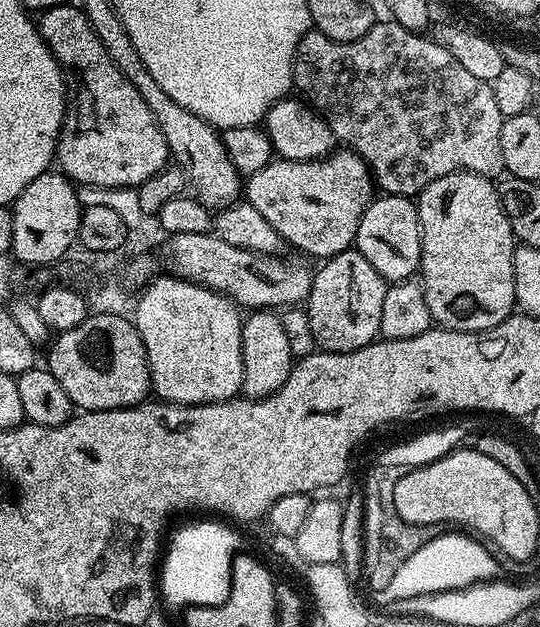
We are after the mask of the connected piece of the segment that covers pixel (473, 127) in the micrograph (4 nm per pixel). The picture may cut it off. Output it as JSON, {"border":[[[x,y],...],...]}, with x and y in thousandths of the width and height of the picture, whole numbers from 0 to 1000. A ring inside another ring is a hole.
{"border":[[[726,29],[715,33],[694,35],[674,61],[659,61],[659,67],[622,67],[587,48],[565,51],[548,73],[544,88],[544,140],[559,145],[576,172],[604,191],[606,201],[613,204],[615,214],[626,226],[646,233],[663,244],[672,257],[685,266],[685,273],[696,289],[698,298],[719,313],[772,314],[774,308],[787,303],[807,284],[822,284],[822,278],[839,274],[880,274],[891,281],[922,284],[933,274],[933,246],[926,246],[926,201],[931,185],[924,171],[919,169],[919,150],[911,150],[909,129],[896,124],[880,124],[869,112],[859,112],[852,99],[833,85],[824,69],[809,70],[794,64],[781,51],[765,51],[748,41],[741,41]]]}

